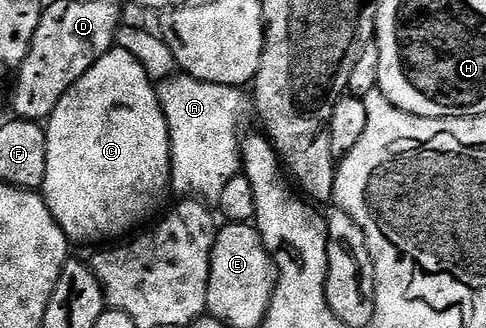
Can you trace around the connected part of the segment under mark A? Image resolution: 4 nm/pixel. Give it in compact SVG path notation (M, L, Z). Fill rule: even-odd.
M175 73L170 78L163 80L157 84L158 100L162 106L162 112L166 118L168 125L168 133L170 134L170 181L173 190L179 191L179 196L193 197L199 201L205 201L207 204L217 204L220 193L224 193L224 185L228 185L228 181L232 181L232 177L236 177L243 170L242 165L242 145L240 142L240 134L238 130L242 127L242 94L243 92L236 87L225 87L219 83L205 83L199 79L193 79L191 75L185 73Z

